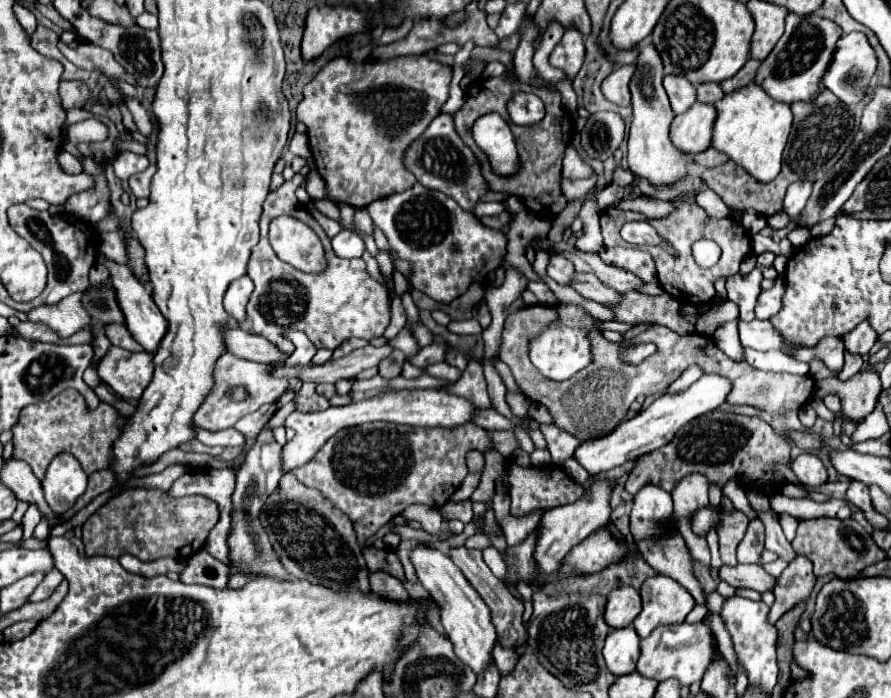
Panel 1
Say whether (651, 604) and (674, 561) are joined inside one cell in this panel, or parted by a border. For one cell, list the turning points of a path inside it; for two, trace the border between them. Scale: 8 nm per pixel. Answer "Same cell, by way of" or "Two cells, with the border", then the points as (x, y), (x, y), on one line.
Two cells, with the border (657, 573), (665, 574), (666, 576), (669, 576), (670, 578), (677, 580), (694, 597), (695, 605)

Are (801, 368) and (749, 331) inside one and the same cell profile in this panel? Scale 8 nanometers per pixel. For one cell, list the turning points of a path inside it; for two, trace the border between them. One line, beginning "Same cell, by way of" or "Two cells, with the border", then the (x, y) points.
Two cells, with the border (743, 347), (748, 347), (762, 352), (768, 352), (768, 350), (784, 351)

